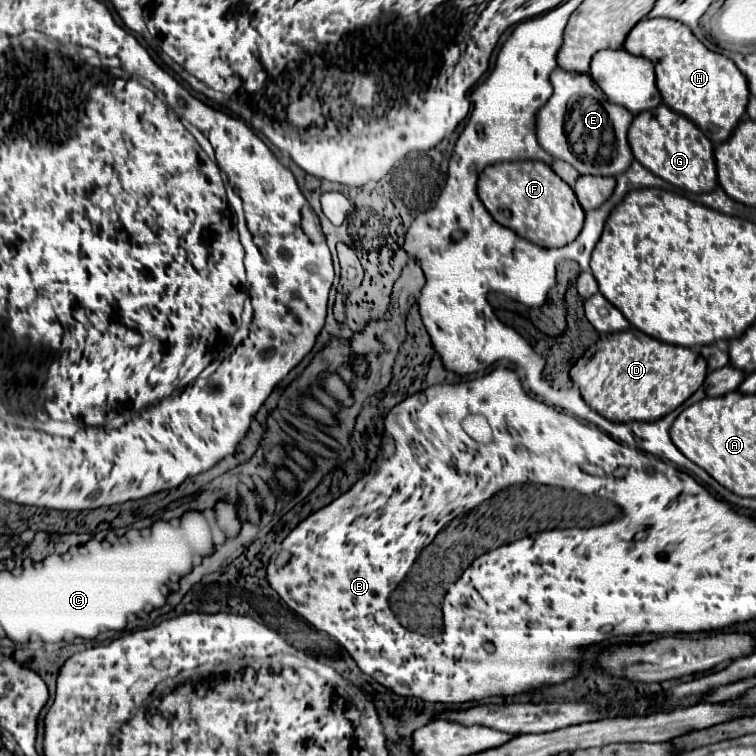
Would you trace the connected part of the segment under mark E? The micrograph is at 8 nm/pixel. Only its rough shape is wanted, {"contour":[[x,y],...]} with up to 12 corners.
{"contour":[[557,68],[537,140],[579,174],[633,162],[633,114],[589,74]]}

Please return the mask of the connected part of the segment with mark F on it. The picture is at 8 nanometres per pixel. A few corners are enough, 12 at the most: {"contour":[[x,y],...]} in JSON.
{"contour":[[545,162],[479,176],[499,224],[541,248],[571,244],[585,220]]}

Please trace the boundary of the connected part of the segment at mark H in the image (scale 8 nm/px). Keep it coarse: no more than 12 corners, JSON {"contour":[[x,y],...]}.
{"contour":[[641,20],[625,50],[655,64],[663,104],[725,142],[747,78],[685,24]]}

